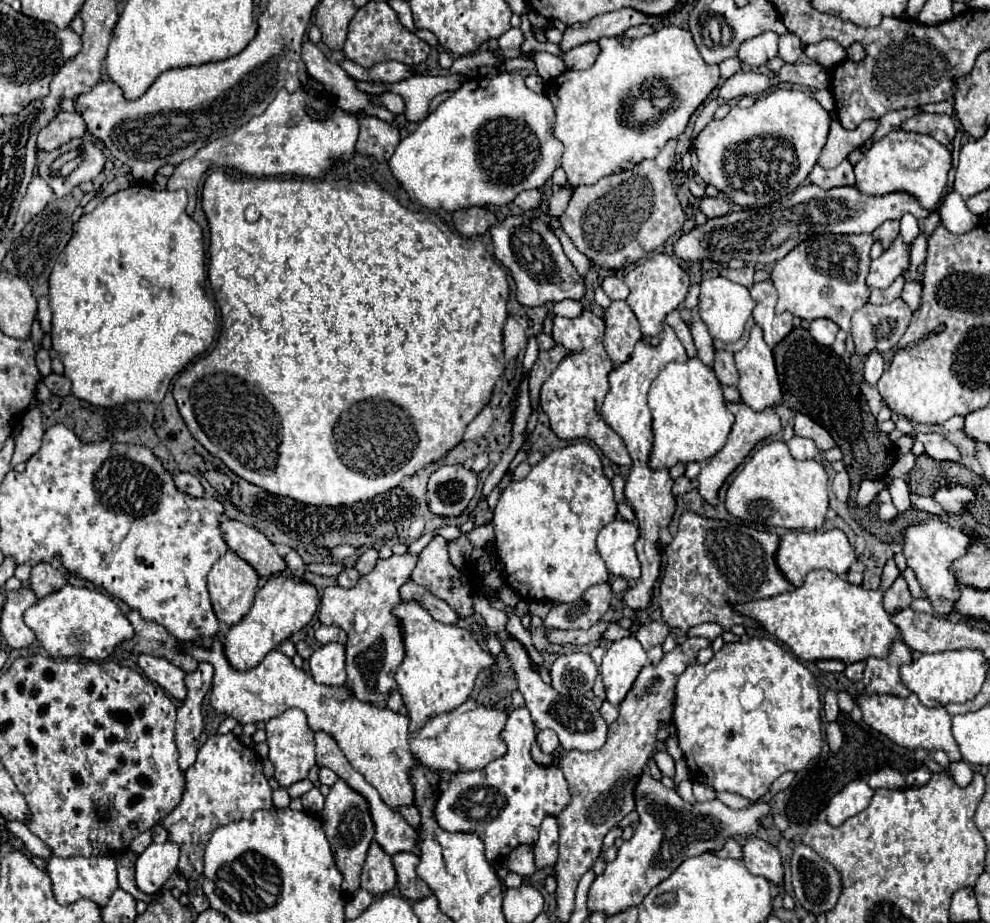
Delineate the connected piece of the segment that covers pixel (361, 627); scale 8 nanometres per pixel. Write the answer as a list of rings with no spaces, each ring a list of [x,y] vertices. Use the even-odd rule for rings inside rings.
[[[391,555],[389,559],[379,559],[375,569],[359,579],[351,589],[327,587],[323,591],[319,621],[323,625],[339,625],[345,629],[347,641],[347,687],[355,693],[357,699],[385,707],[389,693],[397,687],[393,675],[403,661],[405,645],[399,629],[397,617],[391,613],[395,605],[401,603],[399,587],[409,581],[411,571],[415,569],[417,557]]]

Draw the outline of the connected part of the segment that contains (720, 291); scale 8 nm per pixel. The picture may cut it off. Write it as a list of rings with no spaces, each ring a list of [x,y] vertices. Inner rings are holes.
[[[715,275],[715,277],[705,277],[701,281],[701,295],[699,295],[699,313],[709,327],[709,333],[713,339],[719,339],[723,343],[737,341],[743,335],[745,323],[751,317],[751,311],[755,307],[755,301],[751,299],[747,287],[729,281],[727,277]]]

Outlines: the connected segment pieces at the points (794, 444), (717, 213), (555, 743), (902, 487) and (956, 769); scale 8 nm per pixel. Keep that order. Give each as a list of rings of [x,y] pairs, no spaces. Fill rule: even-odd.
[[[795,435],[787,445],[795,459],[821,459],[821,451],[815,447],[815,443],[811,439]]]
[[[703,197],[701,199],[701,211],[713,219],[713,217],[721,217],[729,213],[729,203],[723,197]]]
[[[543,729],[537,735],[537,743],[539,743],[539,747],[541,747],[543,753],[553,753],[559,747],[559,739],[557,739],[557,735],[551,729]]]
[[[901,477],[893,479],[893,481],[891,481],[891,485],[889,485],[889,493],[891,493],[893,503],[895,503],[895,507],[897,507],[897,511],[899,511],[899,513],[903,513],[903,511],[911,509],[911,501],[909,501],[909,487],[907,487],[905,479],[901,479]]]
[[[955,761],[955,763],[951,763],[951,765],[949,765],[949,773],[951,773],[951,777],[955,779],[955,783],[961,785],[961,787],[969,785],[971,779],[973,779],[971,765],[965,763],[965,761]]]

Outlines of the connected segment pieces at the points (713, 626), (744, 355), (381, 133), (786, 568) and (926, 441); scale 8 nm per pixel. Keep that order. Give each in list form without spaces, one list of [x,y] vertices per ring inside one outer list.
[[[701,623],[697,627],[691,627],[687,631],[687,637],[705,637],[709,641],[715,641],[721,633],[723,633],[721,625],[717,625],[717,623]]]
[[[753,325],[747,345],[735,353],[735,365],[739,371],[737,389],[741,399],[753,409],[763,411],[781,401],[781,385],[775,371],[773,353],[763,341],[763,331]]]
[[[365,111],[357,113],[357,121],[361,127],[357,139],[357,153],[373,157],[377,161],[389,161],[395,147],[399,145],[399,129],[379,117],[367,115]]]
[[[821,529],[821,531],[787,531],[781,537],[781,545],[777,551],[777,565],[783,575],[795,585],[801,587],[803,579],[809,571],[815,569],[829,569],[839,577],[845,577],[851,563],[857,561],[855,551],[841,529]]]
[[[919,433],[919,441],[925,445],[925,453],[937,461],[961,461],[959,449],[939,433]]]

